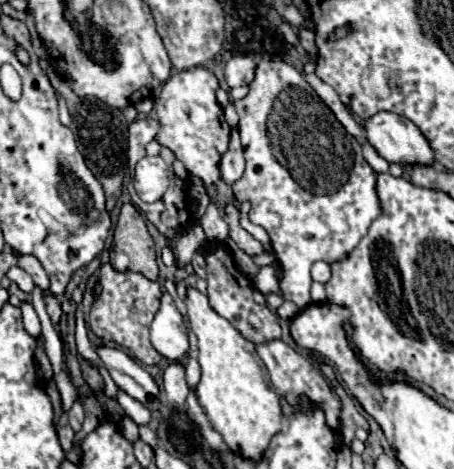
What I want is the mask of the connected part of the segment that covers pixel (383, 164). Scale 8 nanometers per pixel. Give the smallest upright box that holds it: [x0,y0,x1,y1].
[362,143,388,173]

